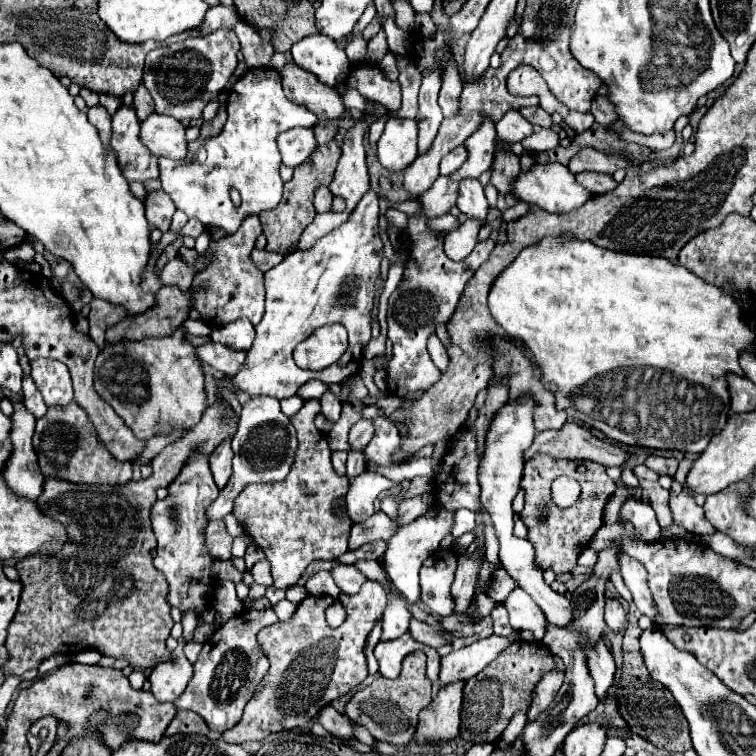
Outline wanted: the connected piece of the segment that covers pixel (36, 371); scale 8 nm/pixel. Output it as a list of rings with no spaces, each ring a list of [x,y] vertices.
[[[30,359],[30,369],[46,405],[68,405],[74,399],[70,373],[64,363],[56,359]]]

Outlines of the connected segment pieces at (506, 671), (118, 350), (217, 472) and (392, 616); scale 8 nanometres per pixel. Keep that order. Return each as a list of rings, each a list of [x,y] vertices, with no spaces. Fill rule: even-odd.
[[[514,641],[484,671],[464,683],[464,705],[460,711],[460,737],[470,743],[494,743],[502,737],[512,715],[530,709],[530,693],[544,673],[556,669],[554,657],[540,641]]]
[[[184,329],[162,339],[106,345],[96,357],[96,393],[112,405],[138,439],[192,429],[206,411],[204,373],[194,351],[196,349],[184,339]]]
[[[224,441],[220,445],[220,449],[216,449],[210,455],[210,469],[212,469],[212,475],[214,475],[214,481],[216,481],[218,489],[224,489],[224,485],[230,479],[230,473],[232,473],[232,457],[234,457],[234,453],[230,449],[230,441]]]
[[[392,587],[392,599],[388,601],[388,607],[386,607],[384,617],[382,617],[382,637],[380,637],[380,641],[390,641],[390,639],[402,637],[408,631],[410,619],[412,619],[412,615],[406,609],[404,595],[400,595],[400,591]]]

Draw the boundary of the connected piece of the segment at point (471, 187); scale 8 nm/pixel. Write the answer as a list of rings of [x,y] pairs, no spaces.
[[[464,179],[460,183],[460,193],[458,193],[456,207],[468,219],[482,219],[482,221],[486,221],[488,201],[484,197],[484,189],[482,189],[478,179]]]

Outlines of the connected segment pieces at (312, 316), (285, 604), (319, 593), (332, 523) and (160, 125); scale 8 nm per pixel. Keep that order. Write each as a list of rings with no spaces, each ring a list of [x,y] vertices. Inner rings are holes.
[[[370,189],[344,225],[318,239],[312,247],[290,253],[280,265],[266,271],[266,313],[254,327],[254,345],[248,351],[244,369],[232,379],[222,379],[222,385],[230,391],[236,387],[248,395],[270,395],[282,401],[296,395],[298,387],[310,379],[332,385],[354,377],[358,373],[358,359],[362,359],[362,347],[370,341],[374,283],[380,275],[382,257],[384,249],[382,239],[378,237],[378,195]],[[332,321],[340,321],[348,331],[350,345],[344,357],[322,371],[300,369],[292,359],[294,347],[314,329]]]
[[[282,599],[278,601],[278,605],[274,607],[276,609],[276,615],[280,621],[286,621],[292,617],[294,611],[296,611],[296,605],[290,603],[288,599]]]
[[[320,571],[312,579],[308,579],[306,581],[306,589],[314,597],[324,597],[324,595],[338,597],[340,595],[340,587],[334,583],[330,571]]]
[[[306,401],[304,407],[292,417],[300,445],[288,477],[278,485],[248,485],[234,503],[236,519],[270,561],[273,586],[277,589],[295,585],[310,561],[330,561],[348,551],[348,537],[354,521],[350,519],[346,507],[336,513],[334,505],[346,497],[350,481],[348,477],[338,475],[330,463],[328,439],[314,427],[314,417],[318,413],[320,403]]]
[[[152,113],[140,129],[142,143],[156,155],[168,159],[184,159],[188,155],[188,141],[184,125],[168,115]]]

